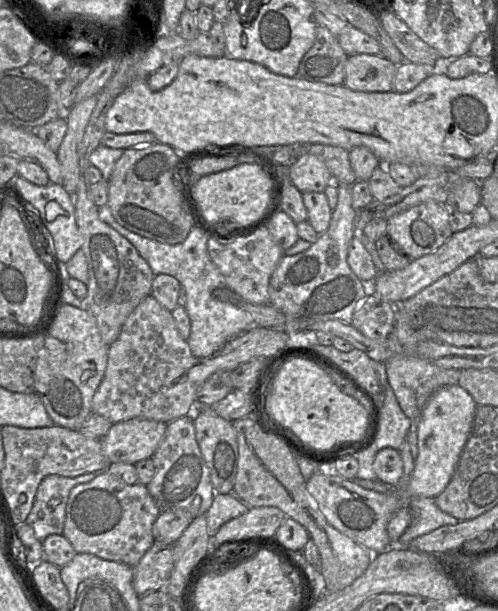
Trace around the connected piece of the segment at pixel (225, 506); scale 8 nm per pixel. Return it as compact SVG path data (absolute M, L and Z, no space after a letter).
M215 493L212 505L206 512L208 535L214 536L223 524L246 513L250 508L253 507L241 502L235 493Z

